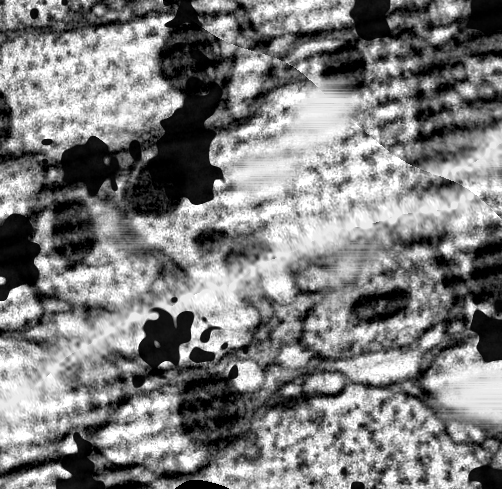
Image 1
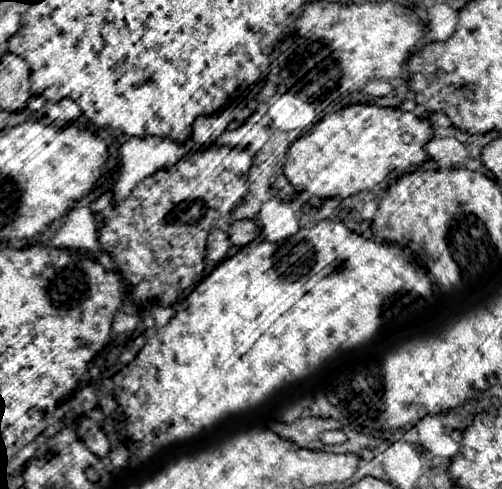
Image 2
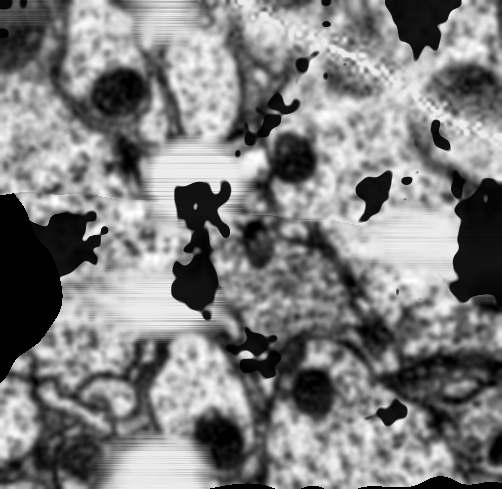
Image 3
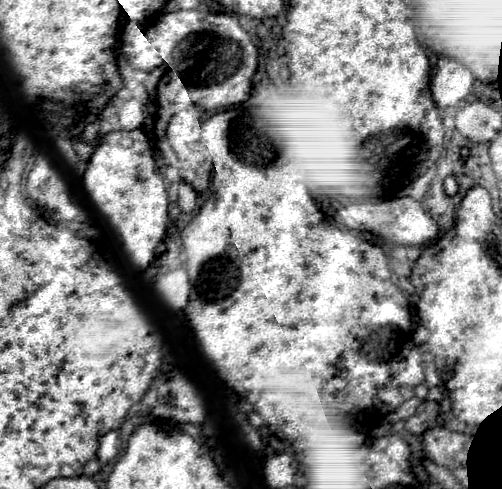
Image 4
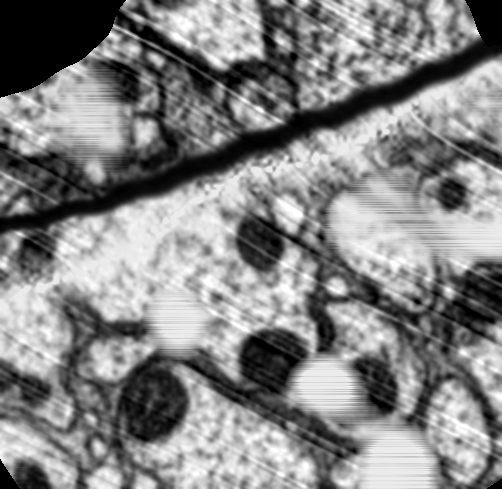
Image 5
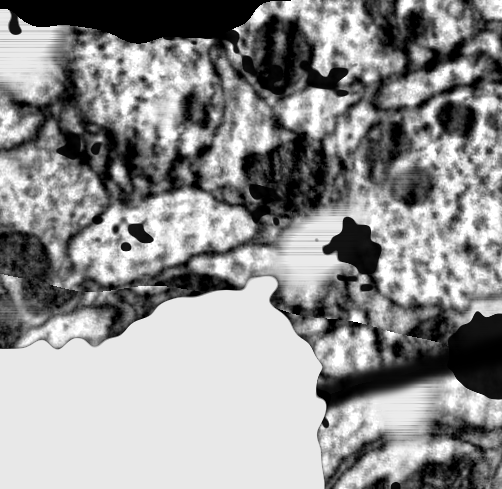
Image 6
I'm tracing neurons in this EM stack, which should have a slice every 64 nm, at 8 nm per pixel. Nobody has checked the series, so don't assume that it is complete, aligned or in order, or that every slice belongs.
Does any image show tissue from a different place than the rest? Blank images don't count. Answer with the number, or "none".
6

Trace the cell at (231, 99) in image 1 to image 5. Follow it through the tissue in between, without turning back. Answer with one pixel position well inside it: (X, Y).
(112, 359)

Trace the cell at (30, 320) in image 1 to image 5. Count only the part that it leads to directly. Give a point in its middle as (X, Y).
(456, 430)

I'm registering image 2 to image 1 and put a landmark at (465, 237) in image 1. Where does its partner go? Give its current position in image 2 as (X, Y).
(106, 300)

